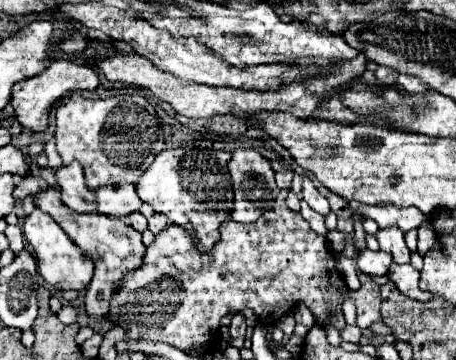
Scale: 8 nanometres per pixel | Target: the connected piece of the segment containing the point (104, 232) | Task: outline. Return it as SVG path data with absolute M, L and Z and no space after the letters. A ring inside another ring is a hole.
M57 188L41 190L33 198L35 198L37 208L41 208L49 216L53 216L53 220L67 232L67 236L83 252L91 254L91 258L95 262L95 274L85 292L85 308L87 308L87 314L95 320L107 318L109 302L111 302L115 290L119 288L123 274L137 270L143 264L145 244L141 240L141 234L135 228L121 222L119 218L111 218L111 216L103 216L103 214L73 214L73 210L69 210L61 202L61 190L57 190Z

